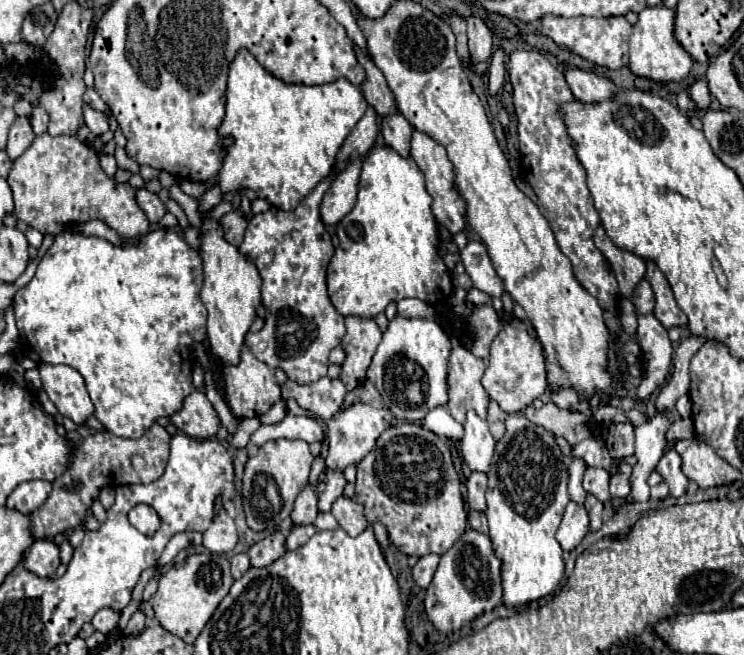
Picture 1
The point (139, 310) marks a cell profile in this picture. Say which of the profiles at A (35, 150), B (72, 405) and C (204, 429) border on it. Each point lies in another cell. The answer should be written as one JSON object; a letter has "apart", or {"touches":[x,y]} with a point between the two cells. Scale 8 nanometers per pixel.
{"A":{"touches":[142,237]},"B":{"touches":[80,374]},"C":{"touches":[182,403]}}

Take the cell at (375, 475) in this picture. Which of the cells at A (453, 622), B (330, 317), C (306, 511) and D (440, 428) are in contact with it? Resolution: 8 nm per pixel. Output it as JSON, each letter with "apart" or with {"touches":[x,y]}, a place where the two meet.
{"A":{"touches":[455,542]},"B":"apart","C":"apart","D":{"touches":[434,432]}}

